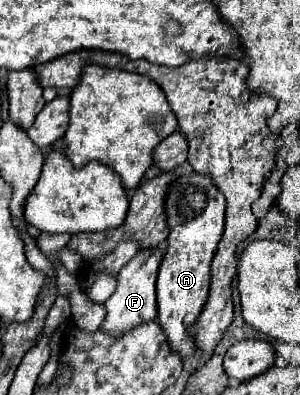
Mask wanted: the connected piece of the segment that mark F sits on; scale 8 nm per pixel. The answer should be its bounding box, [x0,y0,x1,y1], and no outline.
[100,249,162,337]

